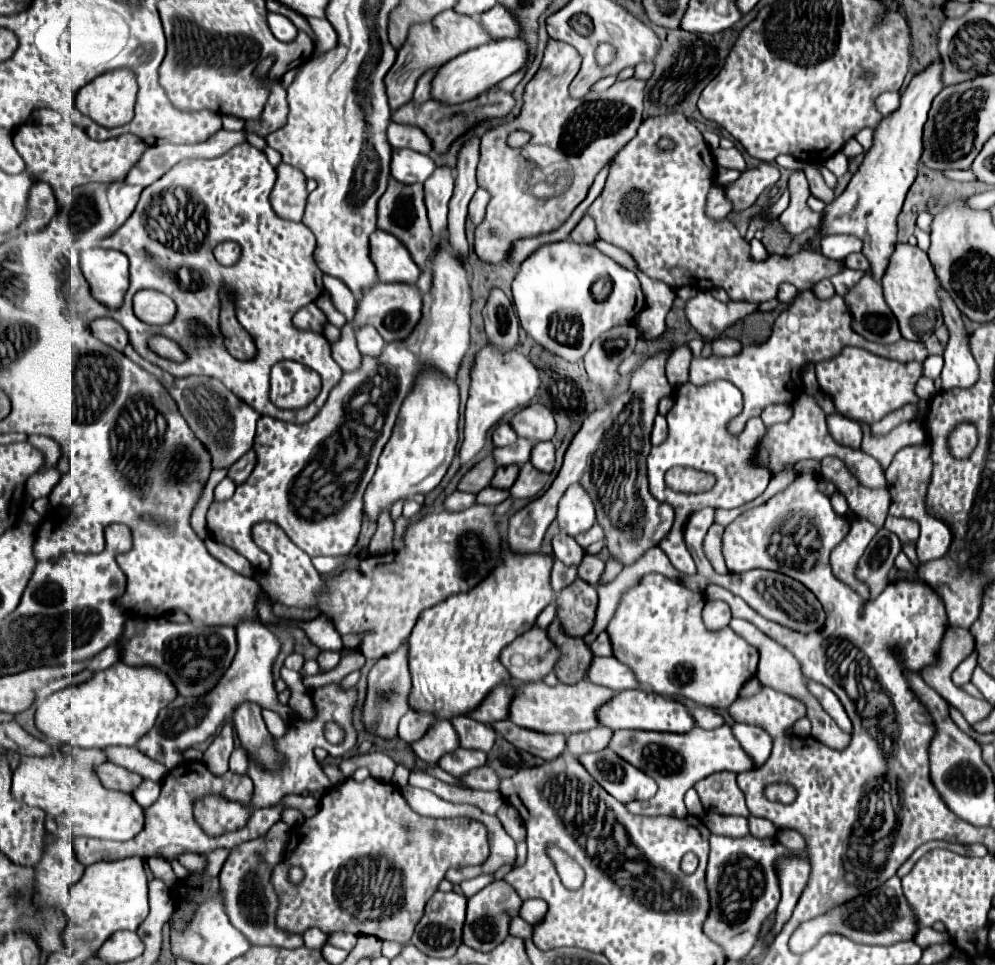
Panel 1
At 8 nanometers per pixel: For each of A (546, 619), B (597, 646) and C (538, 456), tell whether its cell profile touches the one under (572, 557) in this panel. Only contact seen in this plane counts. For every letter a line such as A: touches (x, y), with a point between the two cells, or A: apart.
A: apart
B: apart
C: apart

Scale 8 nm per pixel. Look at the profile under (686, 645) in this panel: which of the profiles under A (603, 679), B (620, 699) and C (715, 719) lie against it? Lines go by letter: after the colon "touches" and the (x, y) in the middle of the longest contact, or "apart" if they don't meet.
A: touches (630, 668)
B: touches (659, 694)
C: touches (707, 706)

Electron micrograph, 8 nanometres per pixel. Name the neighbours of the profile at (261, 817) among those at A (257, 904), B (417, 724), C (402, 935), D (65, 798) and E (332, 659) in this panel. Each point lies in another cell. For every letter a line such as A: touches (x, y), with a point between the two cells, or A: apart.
A: touches (245, 841)
B: apart
C: touches (315, 812)
D: touches (116, 840)
E: apart

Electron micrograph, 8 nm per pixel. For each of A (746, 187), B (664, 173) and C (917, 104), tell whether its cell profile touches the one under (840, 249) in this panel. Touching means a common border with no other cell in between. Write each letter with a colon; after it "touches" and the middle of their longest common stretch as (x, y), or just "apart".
A: apart
B: touches (828, 257)
C: touches (843, 233)

